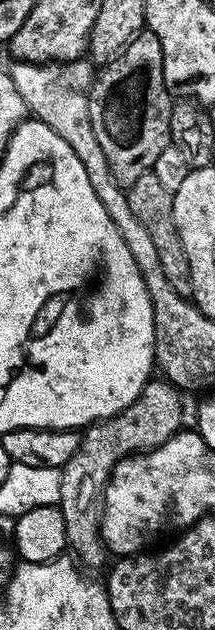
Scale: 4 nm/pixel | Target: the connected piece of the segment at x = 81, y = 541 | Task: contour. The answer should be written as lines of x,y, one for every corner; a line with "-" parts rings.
153,378
145,384
138,398
134,398
134,402
126,406
126,410
108,420
97,420
95,424
89,424
83,429
74,458
70,458
70,462
66,462
60,469
62,494
58,507
66,522
66,538
71,555
85,569
105,567
106,549
100,536
98,509
104,499
104,487
108,484
114,466
127,456
162,446
170,437
181,431
183,424
181,393
167,380

